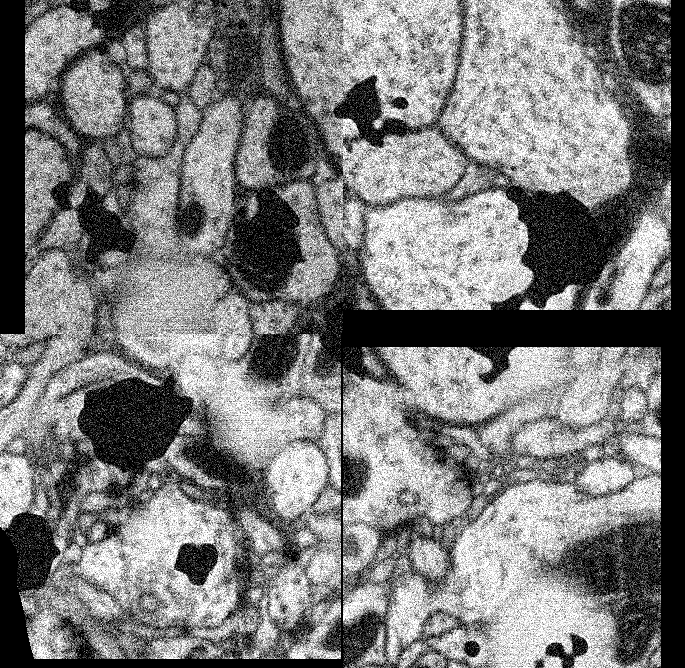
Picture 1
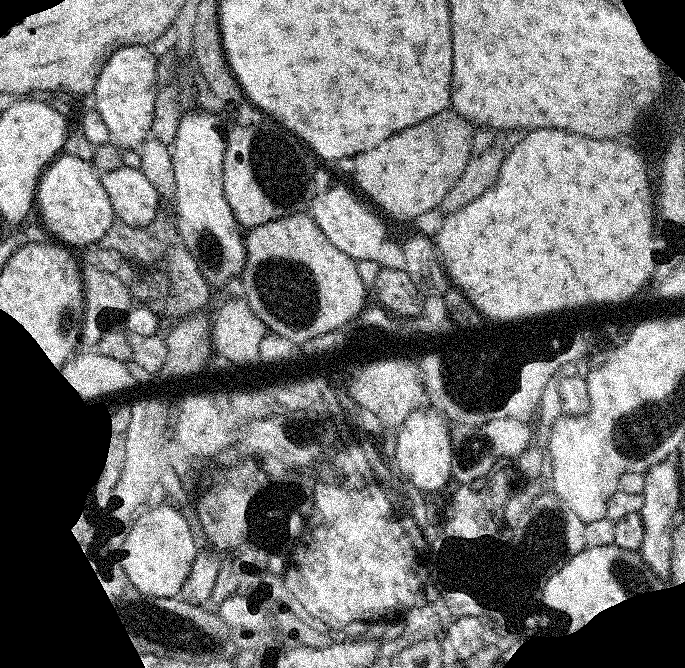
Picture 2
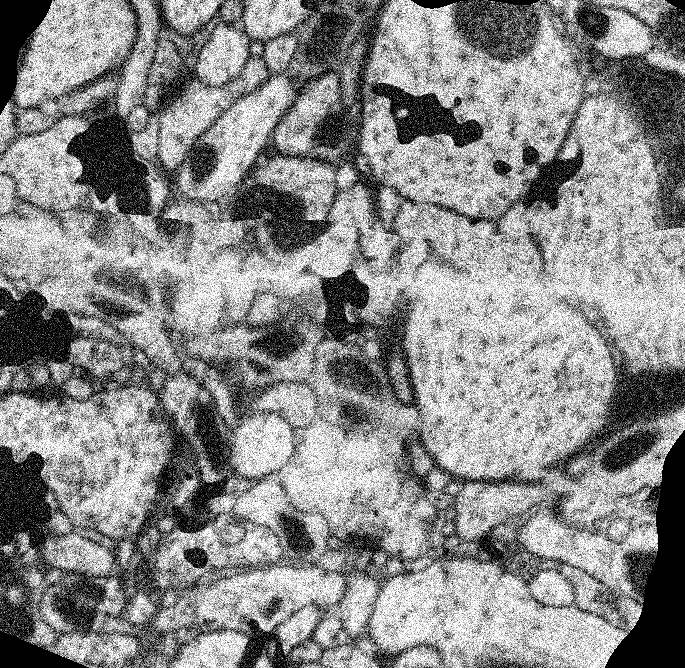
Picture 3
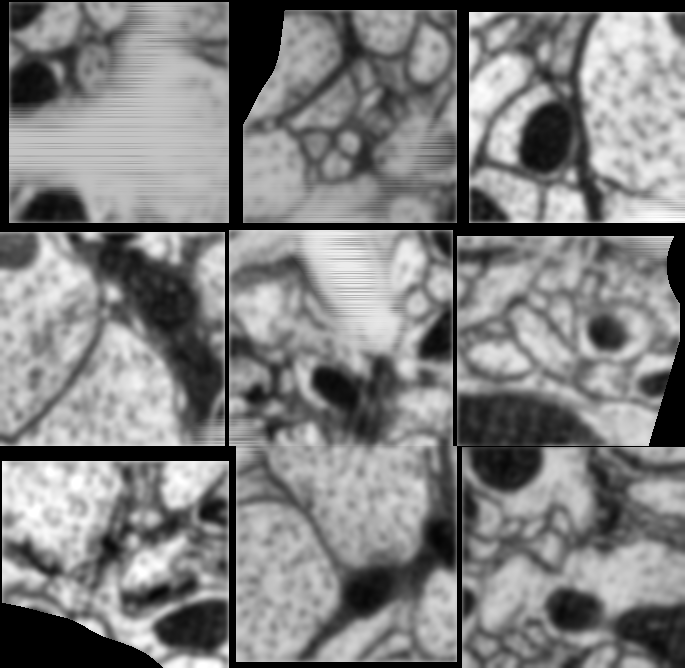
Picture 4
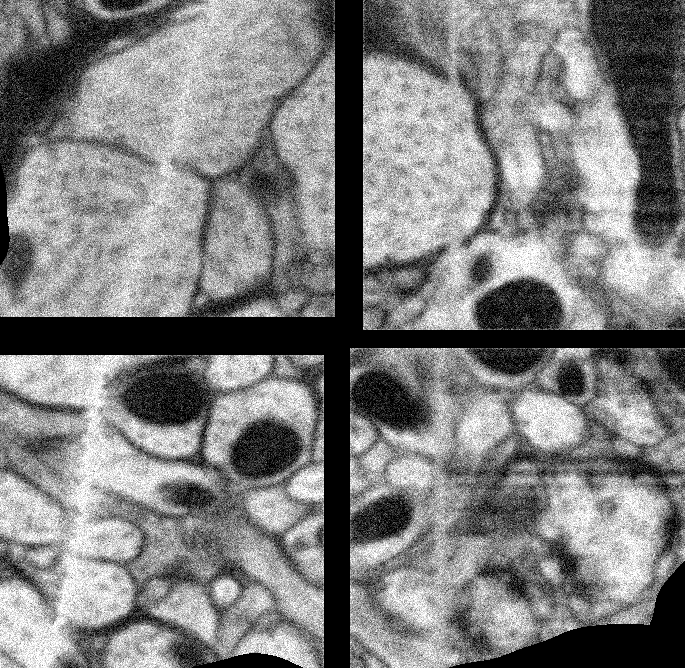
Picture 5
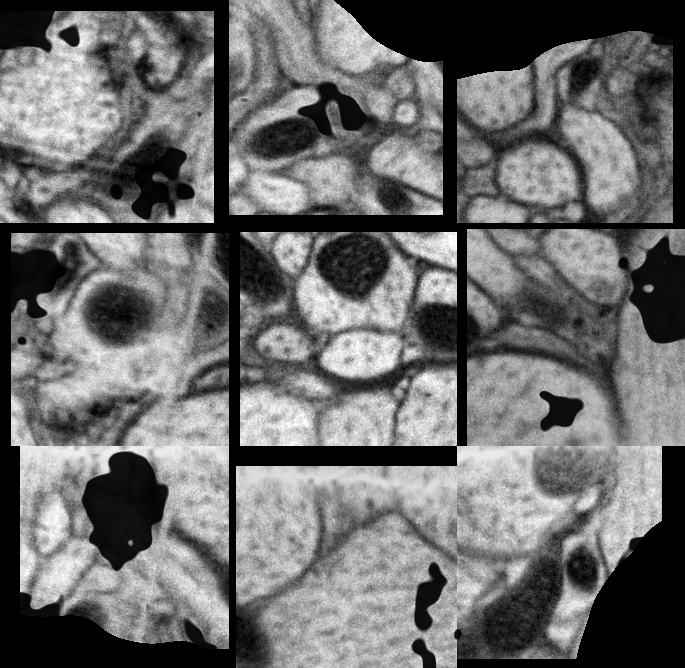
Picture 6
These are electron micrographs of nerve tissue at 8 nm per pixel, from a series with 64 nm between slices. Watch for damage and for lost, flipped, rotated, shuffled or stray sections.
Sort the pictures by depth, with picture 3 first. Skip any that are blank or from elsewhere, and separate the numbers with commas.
3, 1, 6, 4, 2, 5

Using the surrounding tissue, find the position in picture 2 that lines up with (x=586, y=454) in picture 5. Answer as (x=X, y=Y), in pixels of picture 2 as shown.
(x=413, y=506)

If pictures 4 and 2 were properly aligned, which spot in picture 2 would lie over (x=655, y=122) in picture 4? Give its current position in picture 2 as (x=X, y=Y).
(x=338, y=74)

